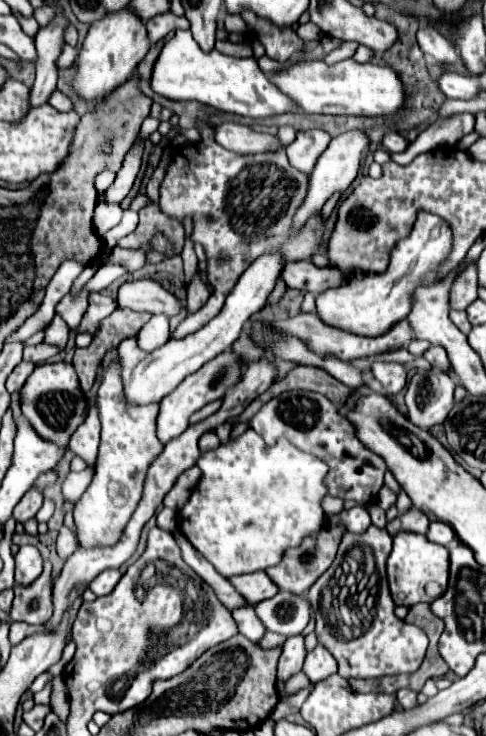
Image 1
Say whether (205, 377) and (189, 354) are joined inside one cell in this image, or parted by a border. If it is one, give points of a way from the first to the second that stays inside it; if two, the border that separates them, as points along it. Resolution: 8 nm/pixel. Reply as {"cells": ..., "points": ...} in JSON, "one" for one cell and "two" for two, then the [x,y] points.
{"cells":"two","points":[[159,403],[170,392],[173,392],[186,376],[197,372],[204,364],[230,349]]}

